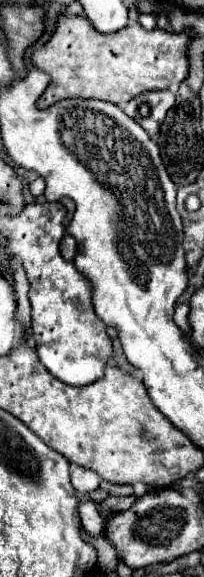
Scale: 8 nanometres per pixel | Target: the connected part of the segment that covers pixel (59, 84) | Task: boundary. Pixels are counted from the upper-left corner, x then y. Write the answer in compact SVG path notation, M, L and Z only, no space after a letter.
M58 16L50 40L32 52L36 68L50 74L50 84L38 98L38 108L50 108L66 98L108 100L124 108L134 96L150 90L178 86L188 74L186 34L174 34L160 28L144 30L140 24L126 26L116 34L100 34L84 16Z

